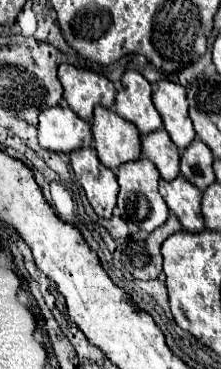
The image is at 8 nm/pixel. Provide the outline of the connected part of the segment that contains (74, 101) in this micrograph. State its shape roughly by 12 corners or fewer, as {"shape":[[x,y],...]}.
{"shape":[[62,63],[68,107],[92,121],[96,105],[114,105],[114,85],[94,71]]}

